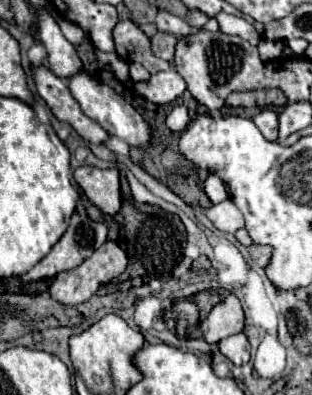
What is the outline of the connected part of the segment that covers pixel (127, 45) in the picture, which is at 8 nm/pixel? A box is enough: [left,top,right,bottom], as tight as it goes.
[113,21,171,73]

